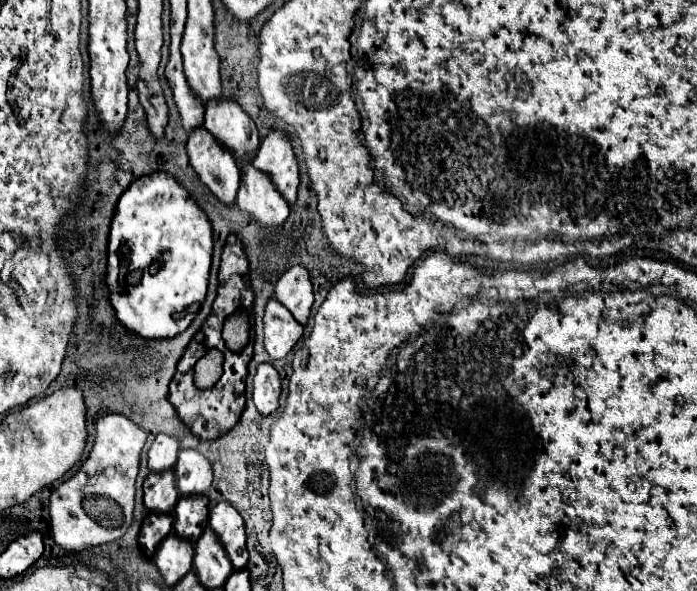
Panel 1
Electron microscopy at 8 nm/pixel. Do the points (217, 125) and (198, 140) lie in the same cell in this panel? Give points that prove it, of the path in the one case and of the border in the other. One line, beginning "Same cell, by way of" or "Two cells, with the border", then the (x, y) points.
Two cells, with the border (202, 127), (216, 139), (216, 142), (220, 143), (220, 146), (224, 146), (229, 153), (233, 154), (237, 165), (241, 165)

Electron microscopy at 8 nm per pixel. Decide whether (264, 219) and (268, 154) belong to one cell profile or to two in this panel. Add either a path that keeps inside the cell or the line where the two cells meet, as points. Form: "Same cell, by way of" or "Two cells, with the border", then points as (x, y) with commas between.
Two cells, with the border (251, 160), (252, 166), (255, 166), (256, 170), (268, 174), (276, 185), (276, 190), (279, 190), (279, 193), (289, 202), (290, 206)

